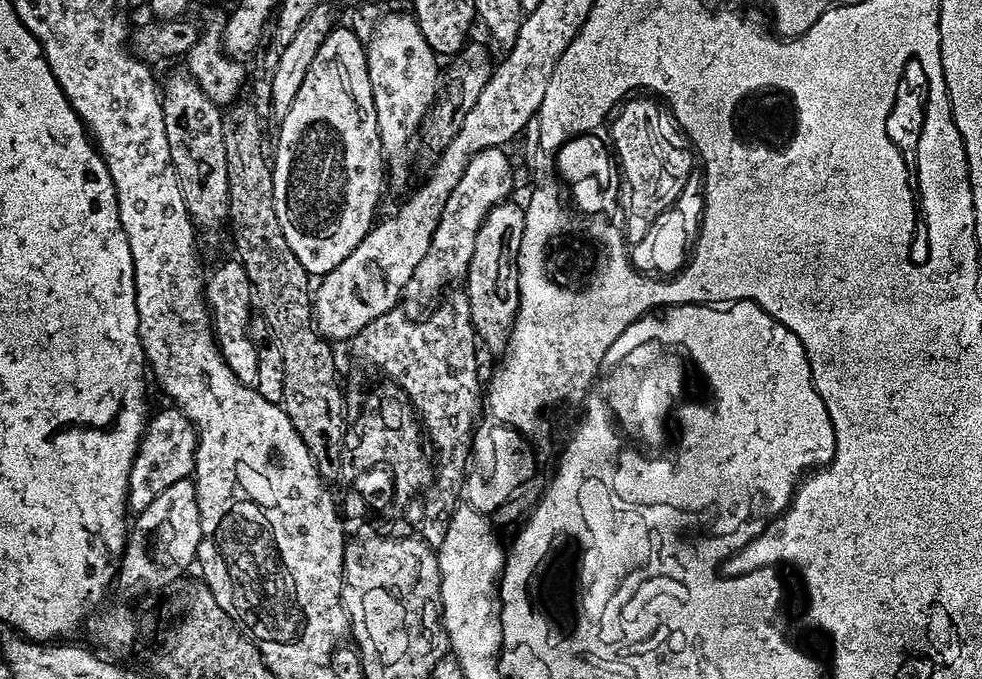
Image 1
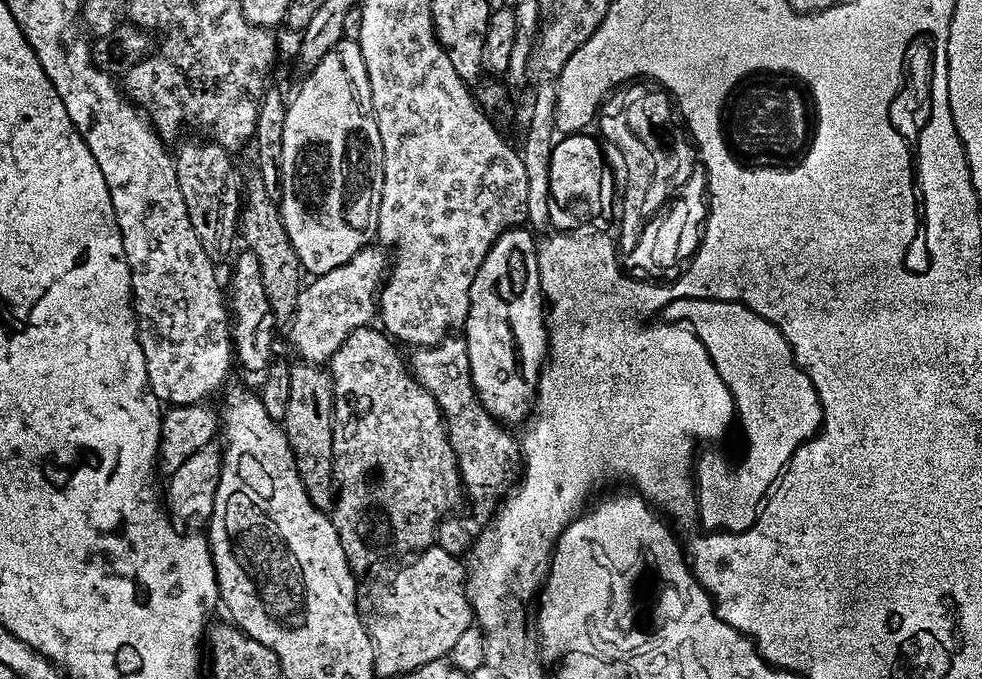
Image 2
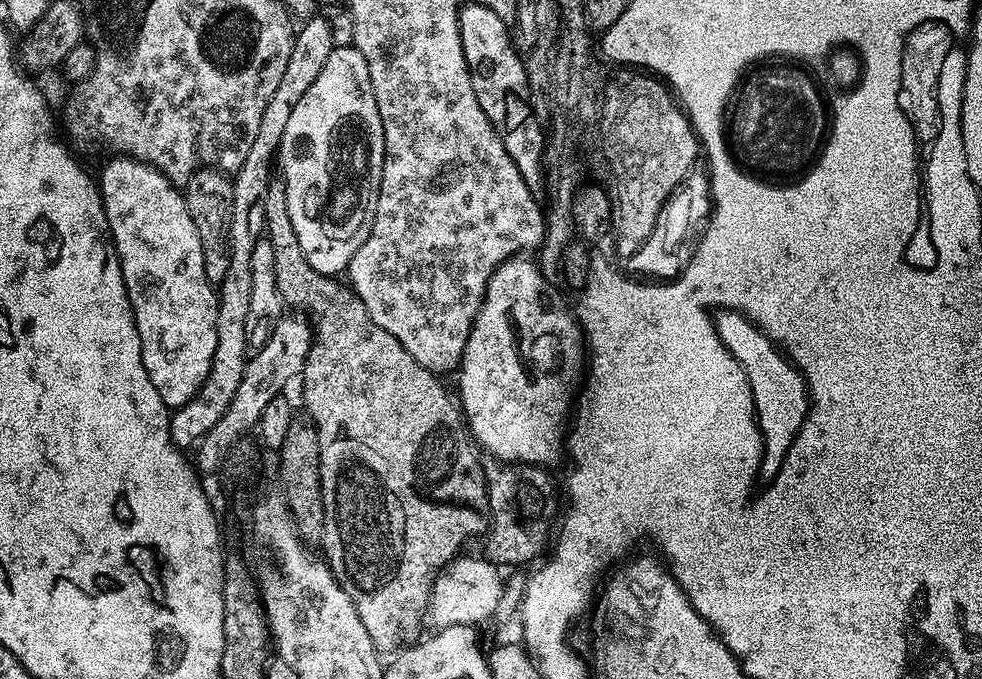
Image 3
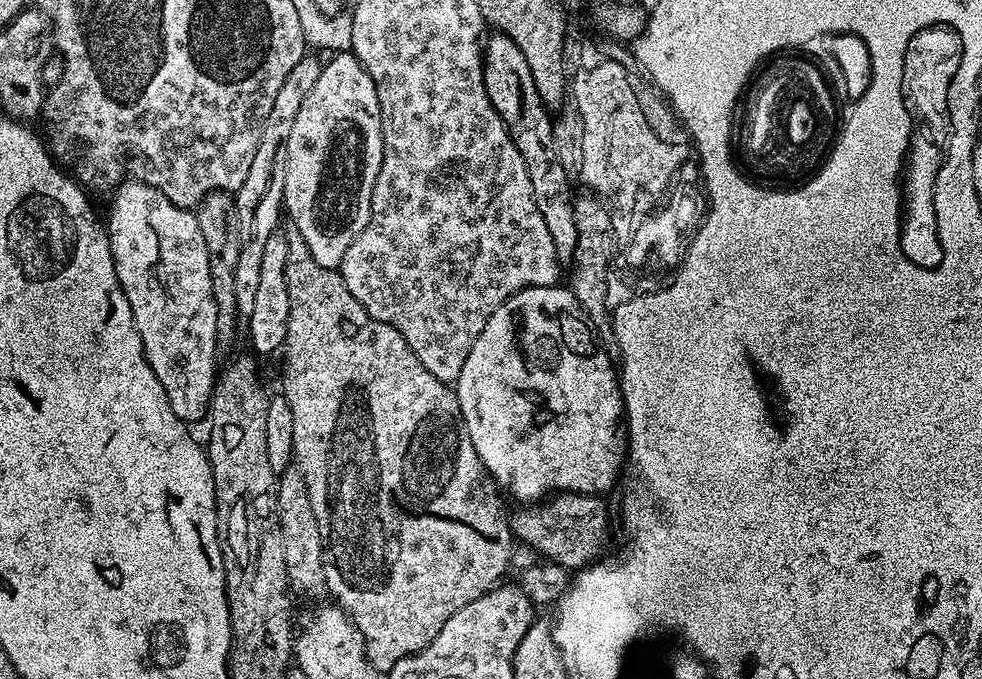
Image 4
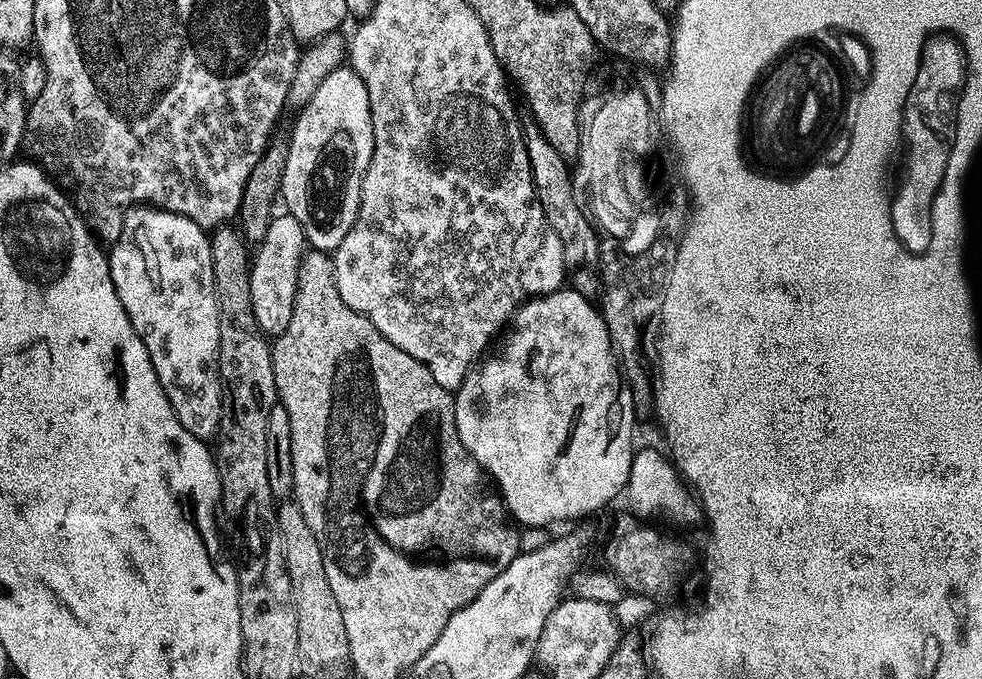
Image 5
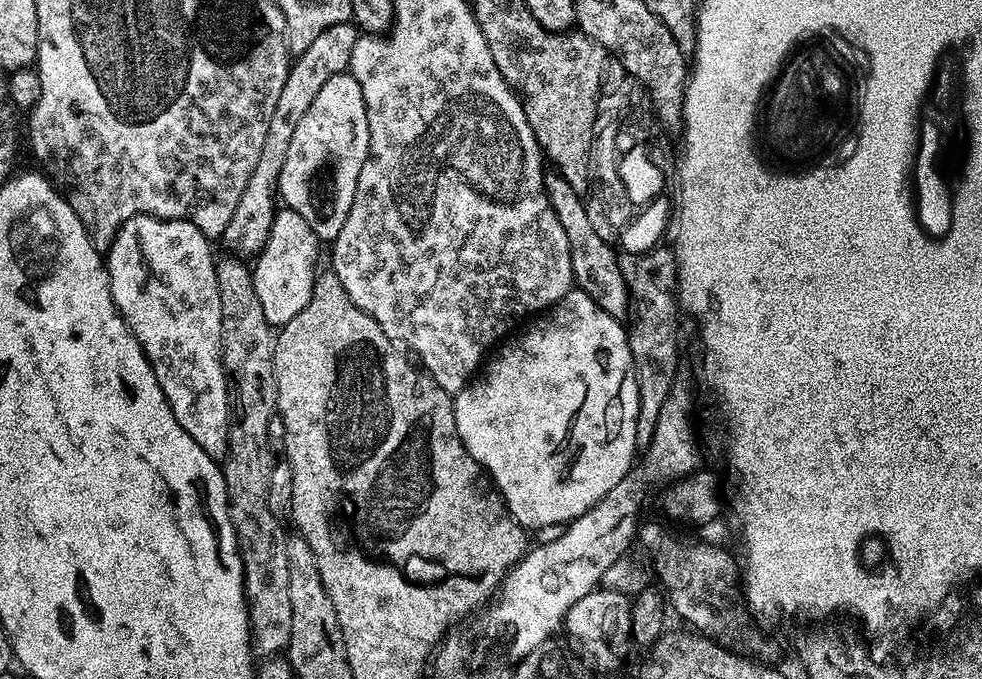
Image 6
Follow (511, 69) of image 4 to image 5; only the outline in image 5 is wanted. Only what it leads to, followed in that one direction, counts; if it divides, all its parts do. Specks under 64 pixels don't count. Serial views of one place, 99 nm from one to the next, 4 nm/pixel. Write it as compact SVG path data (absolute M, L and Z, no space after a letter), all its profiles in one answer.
M525 119L522 127L526 158L530 158L530 174L536 197L550 230L554 230L554 234L558 234L558 242L562 242L562 262L567 283L578 294L589 298L595 297L596 290L600 290L602 286L600 269L597 268L600 240L589 215L583 213L575 202L576 192L572 189L573 169L566 157L558 154L558 150L554 150L550 142L546 142L546 134L542 134L535 120Z

